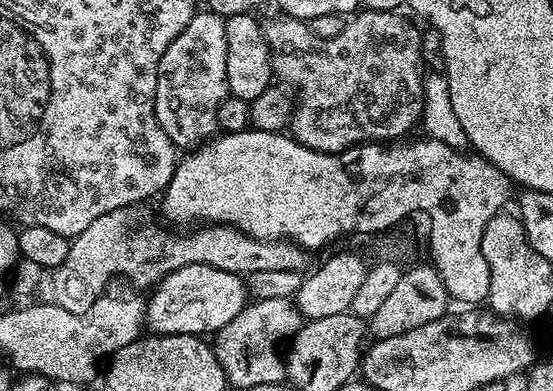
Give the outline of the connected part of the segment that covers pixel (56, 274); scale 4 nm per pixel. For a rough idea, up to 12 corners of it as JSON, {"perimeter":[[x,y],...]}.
{"perimeter":[[98,216],[40,279],[39,301],[81,314],[113,280],[152,288],[206,264],[241,276],[300,272],[287,240],[227,224],[189,238]]}

